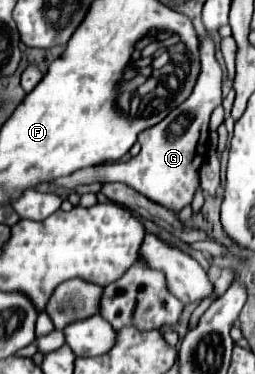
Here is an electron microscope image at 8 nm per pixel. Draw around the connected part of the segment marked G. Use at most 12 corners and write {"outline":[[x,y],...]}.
{"outline":[[209,38],[191,96],[139,134],[127,162],[51,180],[123,182],[181,212],[199,188],[223,70]]}

